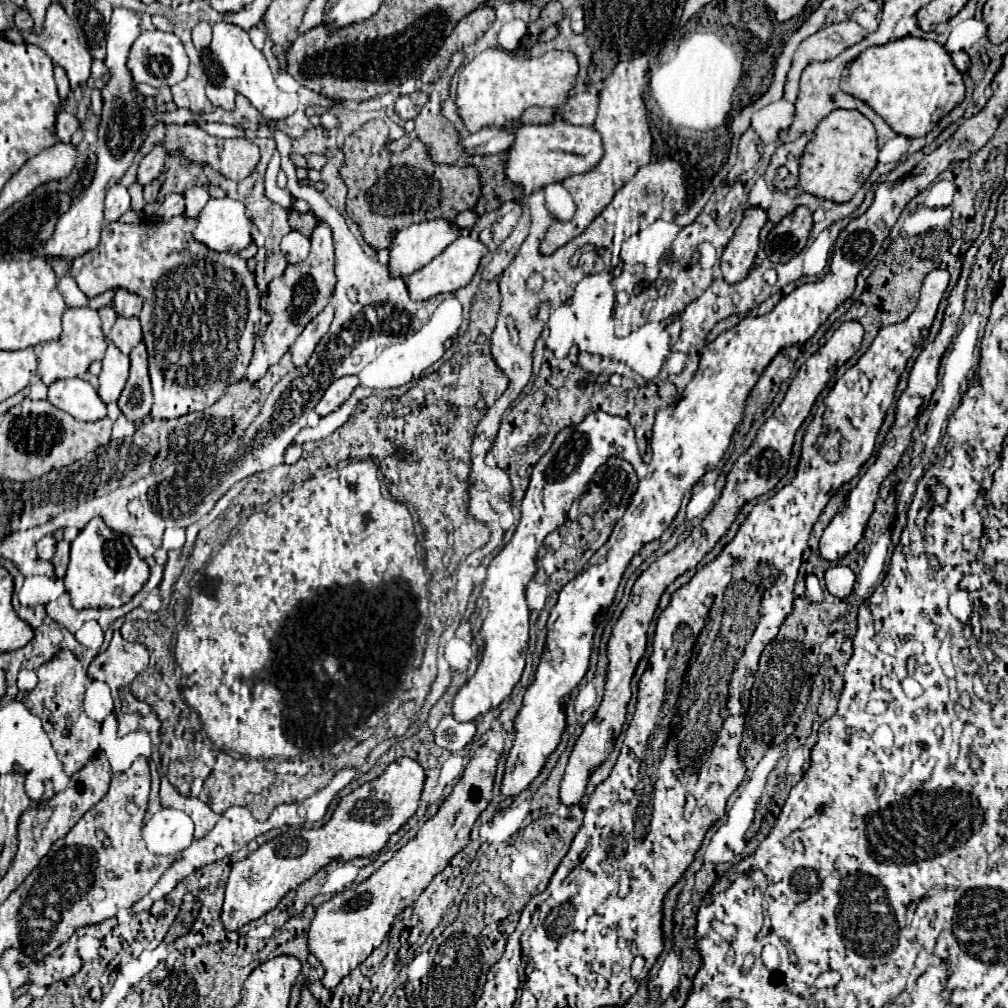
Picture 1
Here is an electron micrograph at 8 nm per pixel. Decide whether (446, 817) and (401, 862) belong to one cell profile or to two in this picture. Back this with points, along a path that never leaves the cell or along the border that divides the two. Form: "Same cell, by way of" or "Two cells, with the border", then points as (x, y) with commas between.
Same cell, by way of (428, 845)

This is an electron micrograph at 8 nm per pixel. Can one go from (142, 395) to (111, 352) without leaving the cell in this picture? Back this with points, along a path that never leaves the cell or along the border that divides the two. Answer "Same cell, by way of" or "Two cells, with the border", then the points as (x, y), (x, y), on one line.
Two cells, with the border (118, 402), (118, 399), (120, 398), (120, 395), (122, 394), (122, 391), (126, 386), (126, 381), (129, 377), (131, 363), (129, 355)

